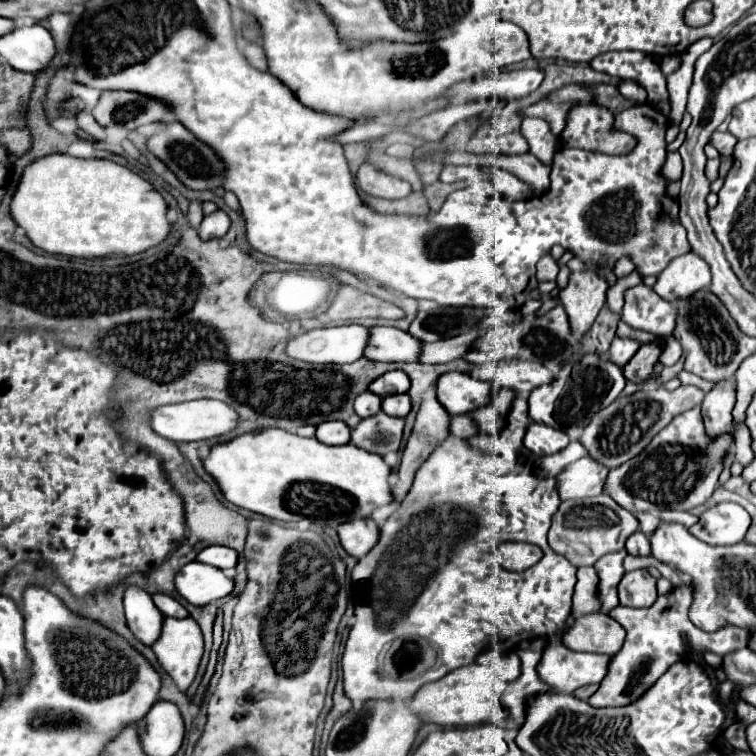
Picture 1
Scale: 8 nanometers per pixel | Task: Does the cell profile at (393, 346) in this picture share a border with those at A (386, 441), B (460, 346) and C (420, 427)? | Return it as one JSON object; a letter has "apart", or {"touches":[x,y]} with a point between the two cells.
{"A":"apart","B":{"touches":[420,352]},"C":"apart"}

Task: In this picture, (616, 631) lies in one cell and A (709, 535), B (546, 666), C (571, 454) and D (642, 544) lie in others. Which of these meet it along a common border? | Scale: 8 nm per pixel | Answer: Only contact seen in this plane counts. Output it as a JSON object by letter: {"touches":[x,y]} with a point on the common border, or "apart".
{"A":"apart","B":{"touches":[575,649]},"C":"apart","D":"apart"}

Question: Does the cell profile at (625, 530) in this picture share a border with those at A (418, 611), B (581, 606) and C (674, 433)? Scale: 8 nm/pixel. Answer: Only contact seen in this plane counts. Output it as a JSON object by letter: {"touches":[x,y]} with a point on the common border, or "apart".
{"A":{"touches":[550,546]},"B":{"touches":[585,566]},"C":{"touches":[618,503]}}

